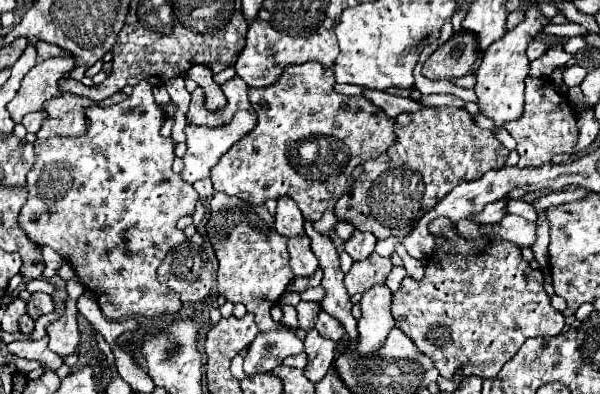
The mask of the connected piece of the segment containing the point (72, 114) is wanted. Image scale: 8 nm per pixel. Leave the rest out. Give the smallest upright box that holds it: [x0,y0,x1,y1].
[37,93,127,137]

